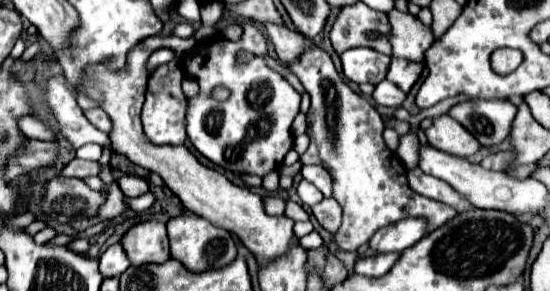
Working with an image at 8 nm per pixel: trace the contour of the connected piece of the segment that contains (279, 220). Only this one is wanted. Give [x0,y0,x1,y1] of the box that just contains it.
[79,36,295,264]

